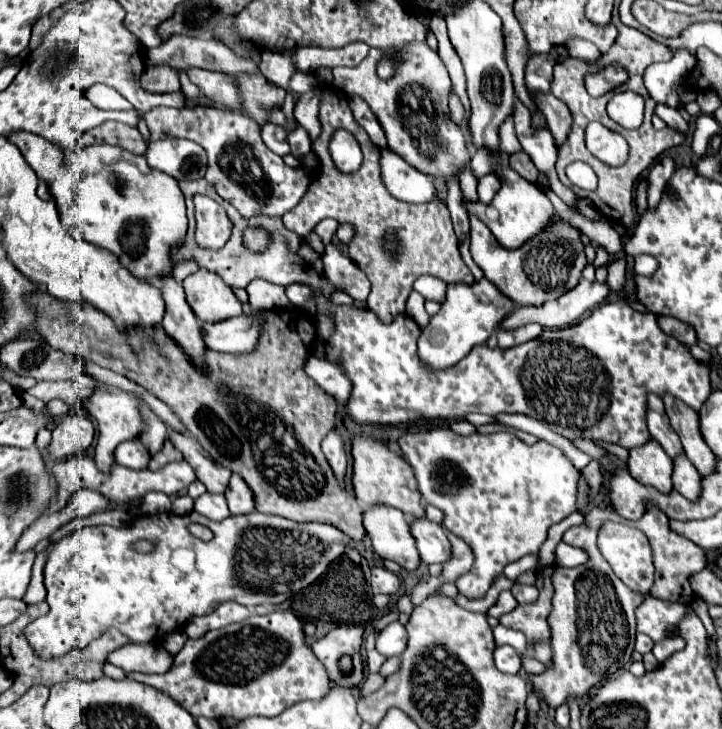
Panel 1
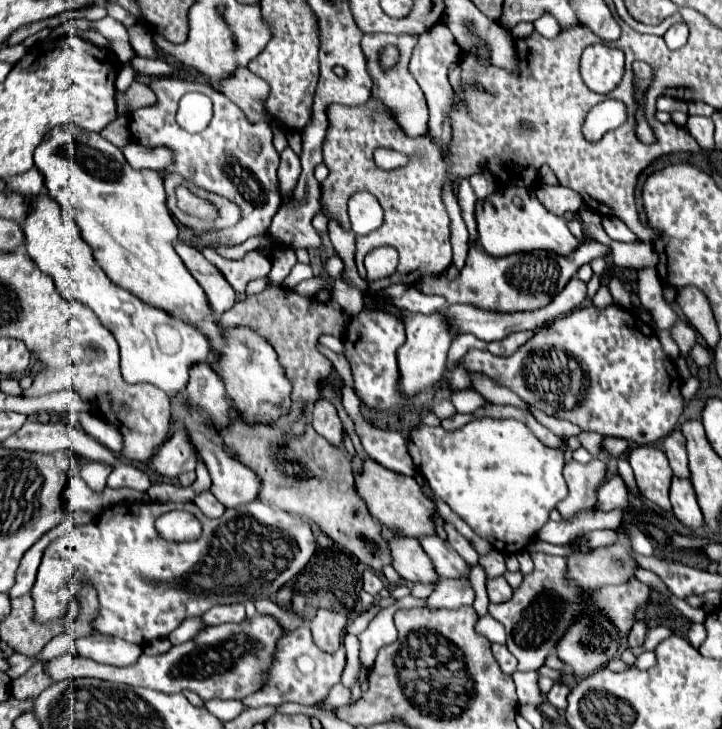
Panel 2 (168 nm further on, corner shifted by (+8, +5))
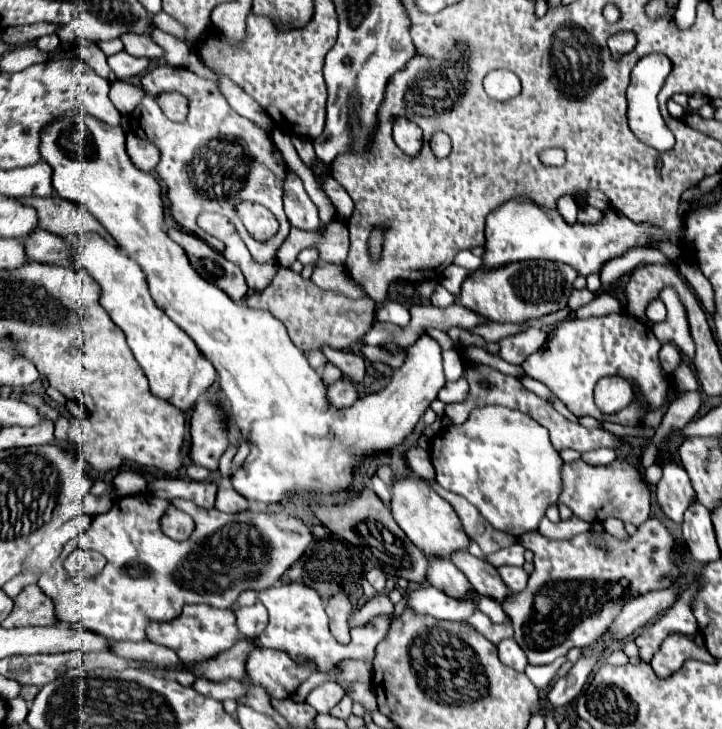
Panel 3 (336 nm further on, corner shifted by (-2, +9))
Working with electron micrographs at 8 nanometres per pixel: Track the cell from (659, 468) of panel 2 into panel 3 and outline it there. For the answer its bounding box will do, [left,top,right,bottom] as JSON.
[656,462,696,524]

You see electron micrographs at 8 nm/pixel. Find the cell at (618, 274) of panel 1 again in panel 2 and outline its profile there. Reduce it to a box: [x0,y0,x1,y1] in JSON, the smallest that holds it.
[592,288,614,308]

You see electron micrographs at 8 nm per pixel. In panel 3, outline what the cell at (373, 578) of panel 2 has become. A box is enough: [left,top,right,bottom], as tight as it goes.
[366,568,386,592]

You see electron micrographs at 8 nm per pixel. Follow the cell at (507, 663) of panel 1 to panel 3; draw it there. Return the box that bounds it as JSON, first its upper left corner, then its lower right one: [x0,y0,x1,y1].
[498,638,528,672]

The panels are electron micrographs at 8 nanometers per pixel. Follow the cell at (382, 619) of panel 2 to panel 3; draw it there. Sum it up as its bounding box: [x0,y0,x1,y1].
[258,582,390,672]

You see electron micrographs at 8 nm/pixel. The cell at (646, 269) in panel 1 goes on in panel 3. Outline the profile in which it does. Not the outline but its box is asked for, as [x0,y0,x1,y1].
[646,300,666,324]

